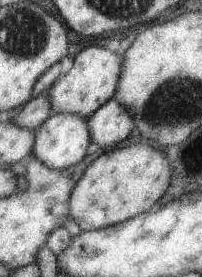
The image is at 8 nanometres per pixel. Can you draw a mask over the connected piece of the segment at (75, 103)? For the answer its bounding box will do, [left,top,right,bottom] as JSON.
[47,45,123,118]

